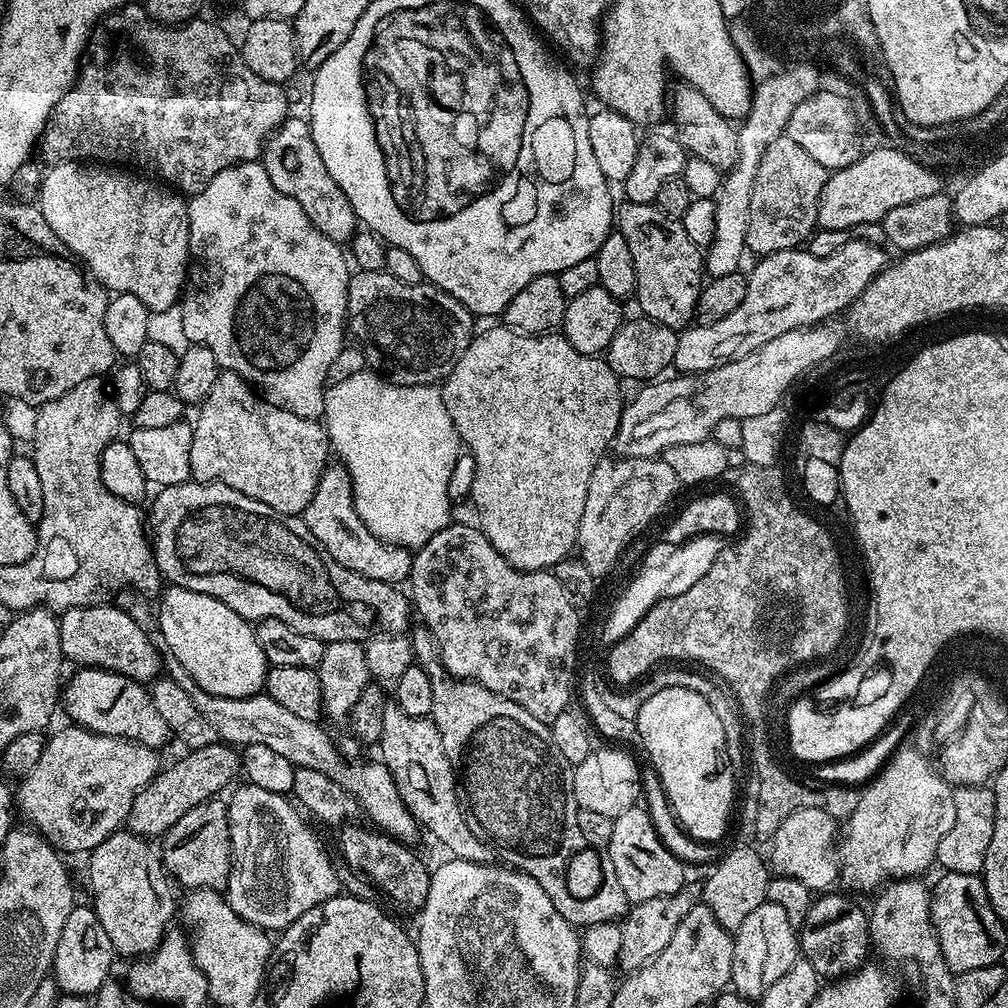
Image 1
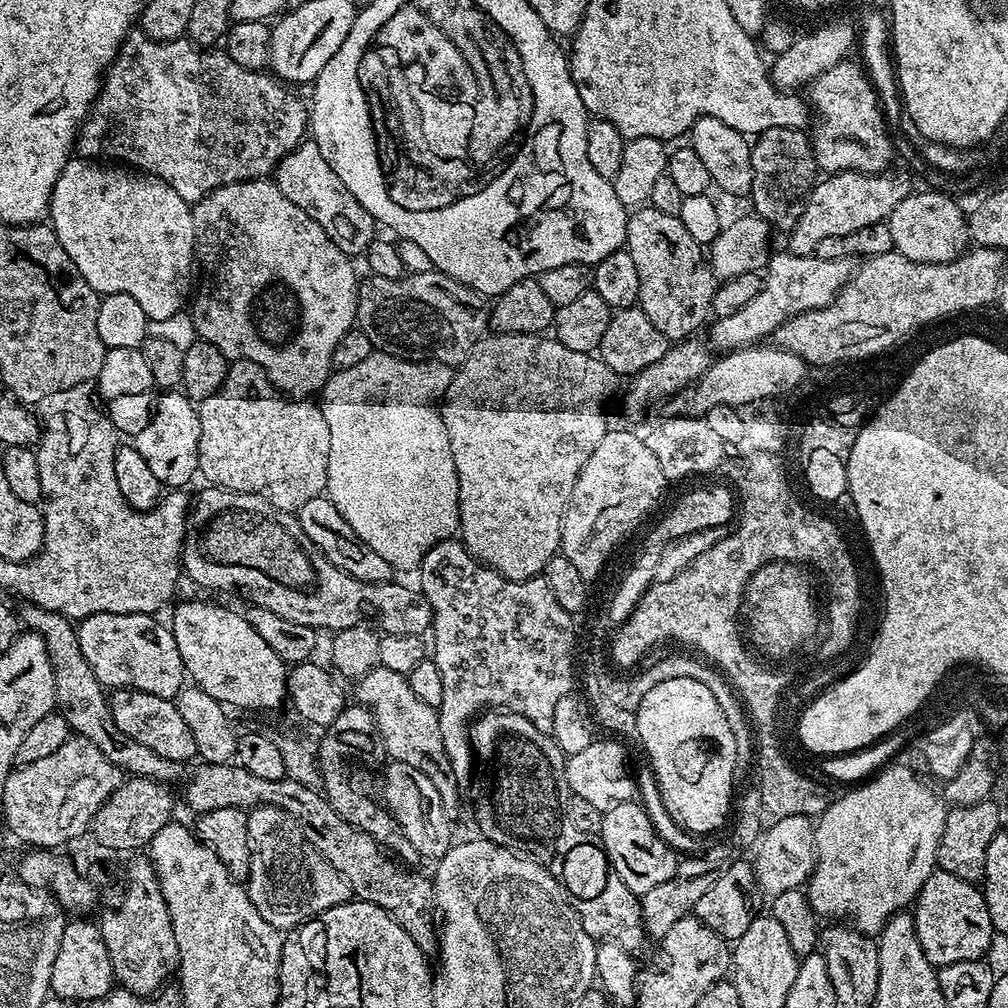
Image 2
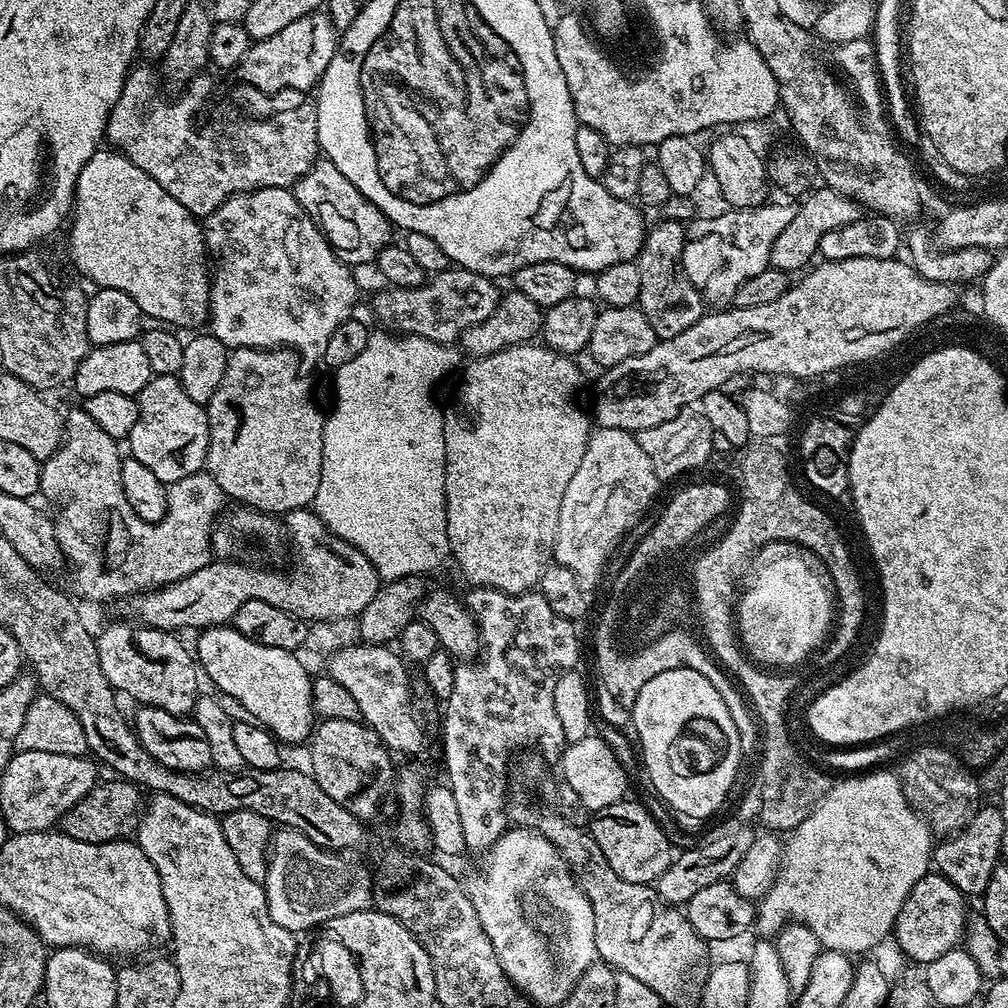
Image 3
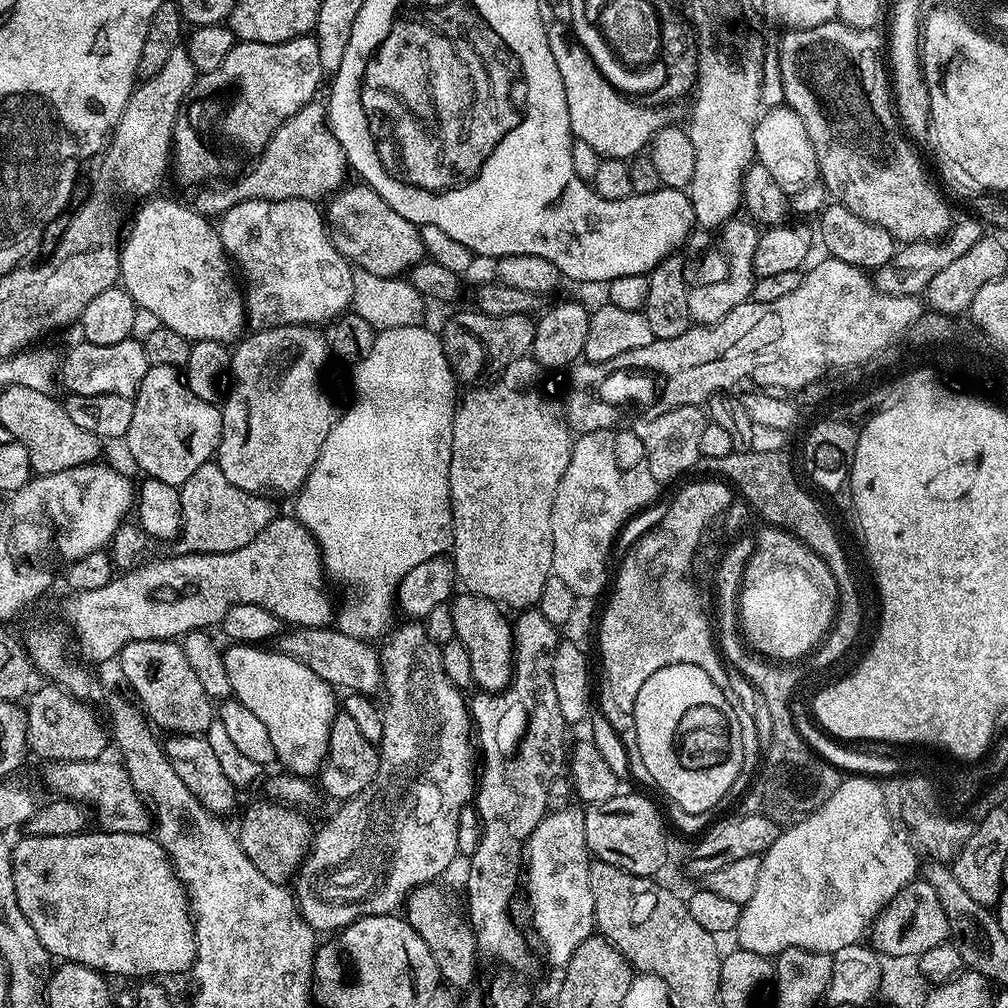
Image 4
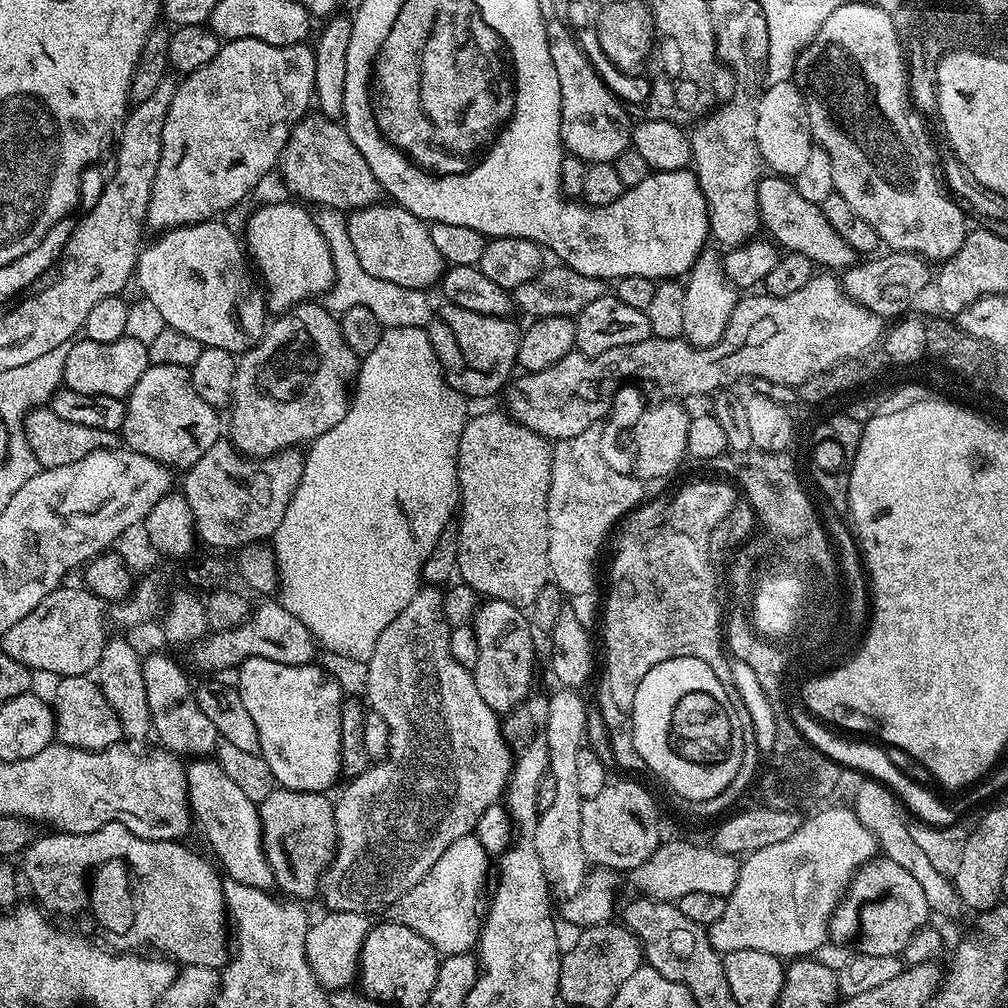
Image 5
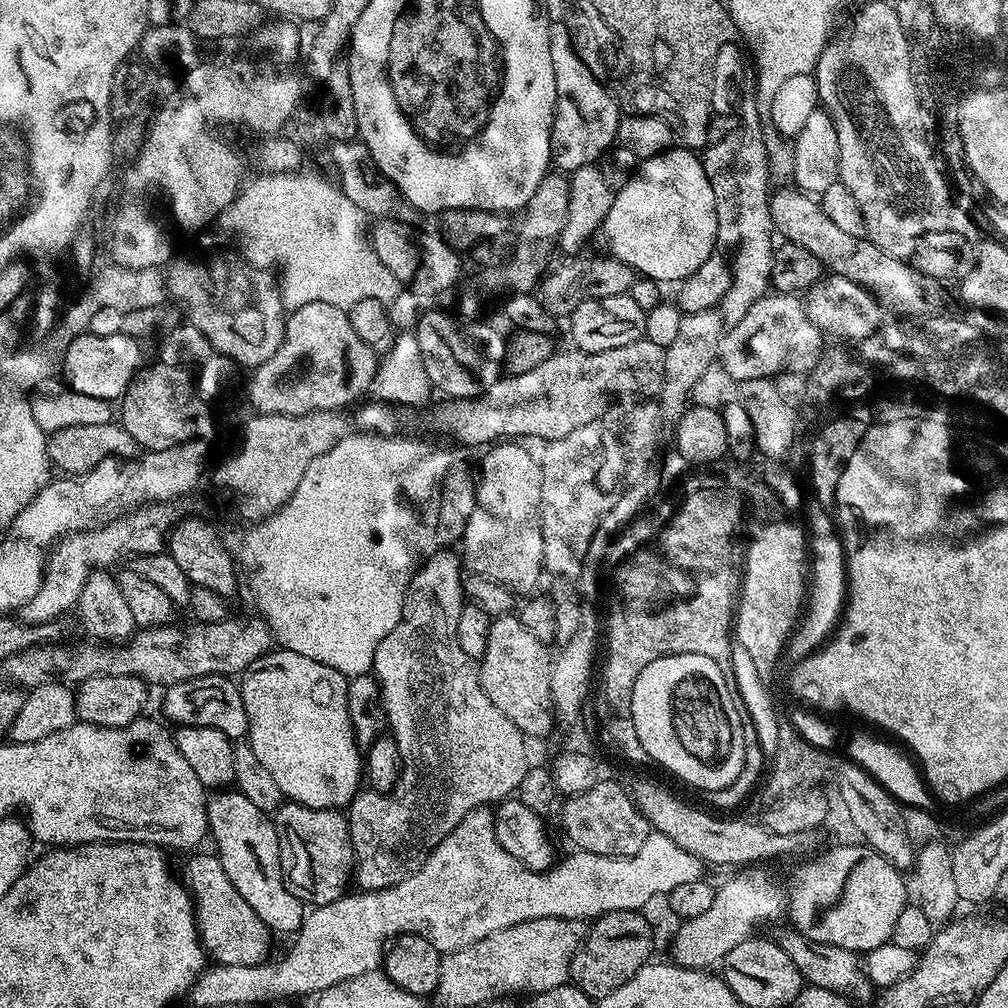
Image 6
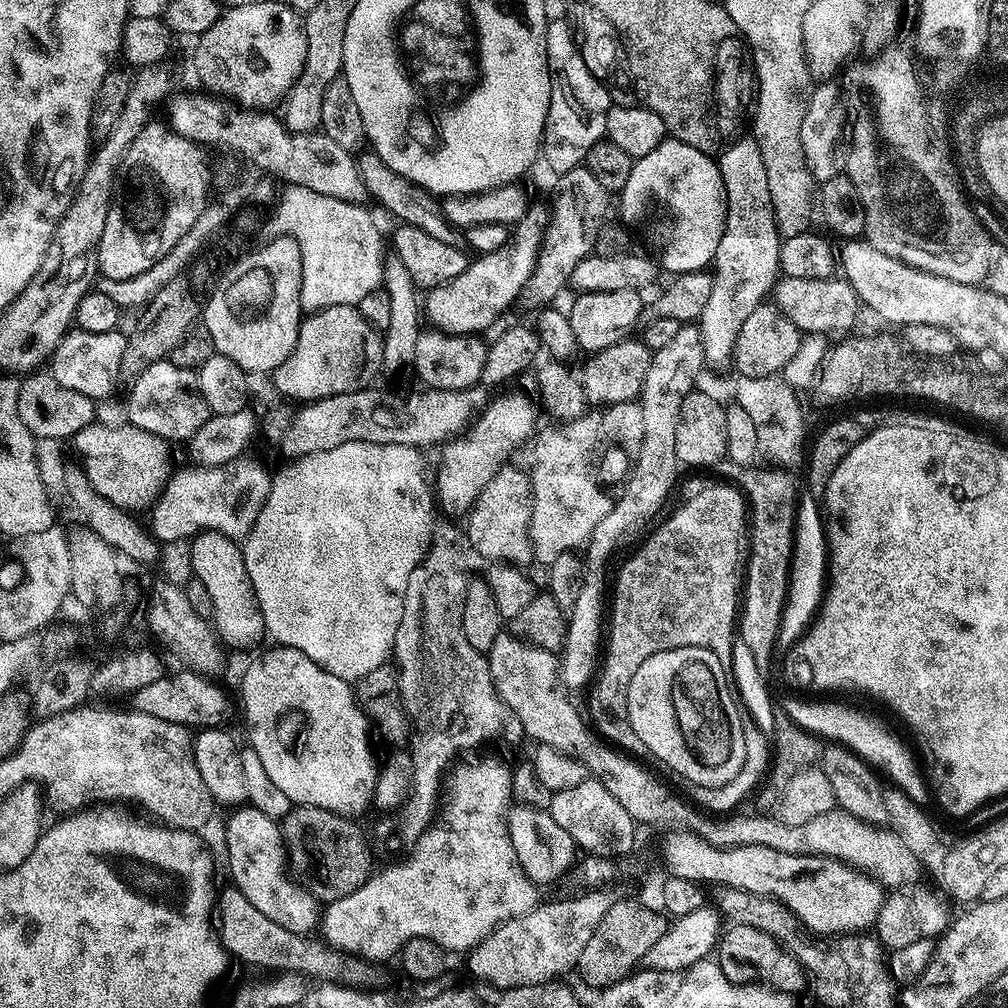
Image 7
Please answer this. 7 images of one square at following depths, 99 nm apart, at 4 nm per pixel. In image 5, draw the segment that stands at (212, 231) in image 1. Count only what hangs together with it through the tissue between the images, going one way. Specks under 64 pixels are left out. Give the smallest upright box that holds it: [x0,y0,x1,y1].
[243,203,336,314]

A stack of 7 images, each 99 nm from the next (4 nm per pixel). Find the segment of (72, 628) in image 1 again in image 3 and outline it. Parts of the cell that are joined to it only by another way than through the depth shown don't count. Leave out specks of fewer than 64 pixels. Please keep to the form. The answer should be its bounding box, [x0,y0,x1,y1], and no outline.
[96,622,202,718]

